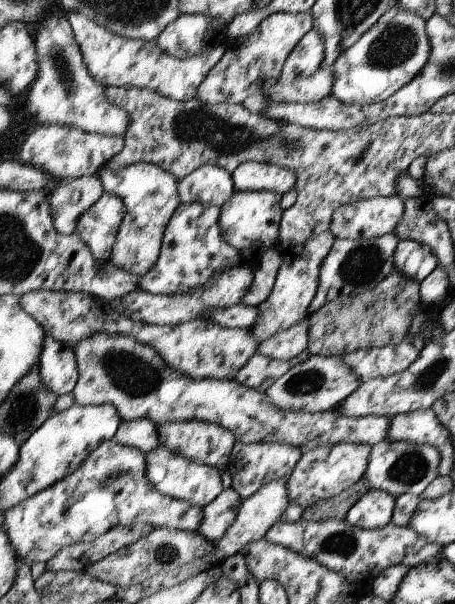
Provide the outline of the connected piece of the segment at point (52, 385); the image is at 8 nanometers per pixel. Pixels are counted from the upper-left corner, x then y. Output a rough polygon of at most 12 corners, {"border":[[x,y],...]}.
{"border":[[46,335],[38,364],[49,391],[72,393],[79,363]]}

